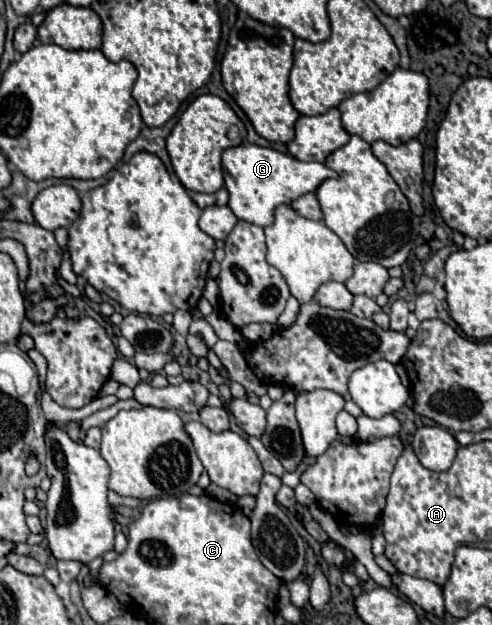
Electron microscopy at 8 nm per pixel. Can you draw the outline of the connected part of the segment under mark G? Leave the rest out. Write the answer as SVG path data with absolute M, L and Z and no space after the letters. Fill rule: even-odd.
M238 145L226 149L222 155L222 171L226 189L230 193L228 207L236 213L238 219L244 219L260 227L272 225L274 209L278 205L292 203L300 195L314 193L322 181L338 177L338 173L328 169L324 163L306 163L294 159L292 155L260 145Z

